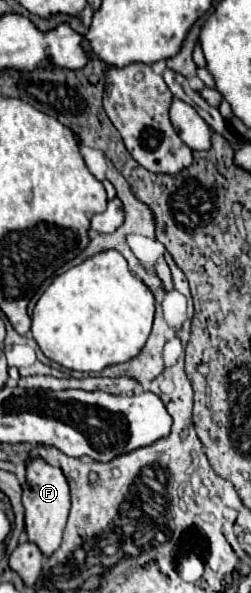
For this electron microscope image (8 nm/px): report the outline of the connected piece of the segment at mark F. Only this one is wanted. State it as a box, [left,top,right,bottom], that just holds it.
[23,457,71,555]

